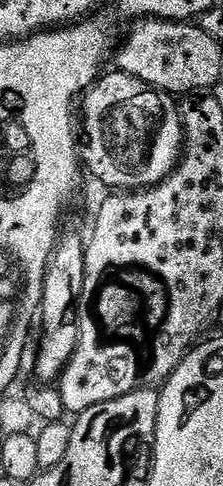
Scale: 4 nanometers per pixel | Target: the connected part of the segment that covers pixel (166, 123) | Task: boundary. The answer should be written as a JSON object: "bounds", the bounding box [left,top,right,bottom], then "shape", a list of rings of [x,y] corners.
{"bounds":[77,71,183,191],"shape":[[[118,71],[104,72],[99,80],[82,94],[77,109],[77,148],[80,162],[111,191],[138,191],[151,189],[166,181],[183,151],[183,114],[176,98],[141,79]]]}

